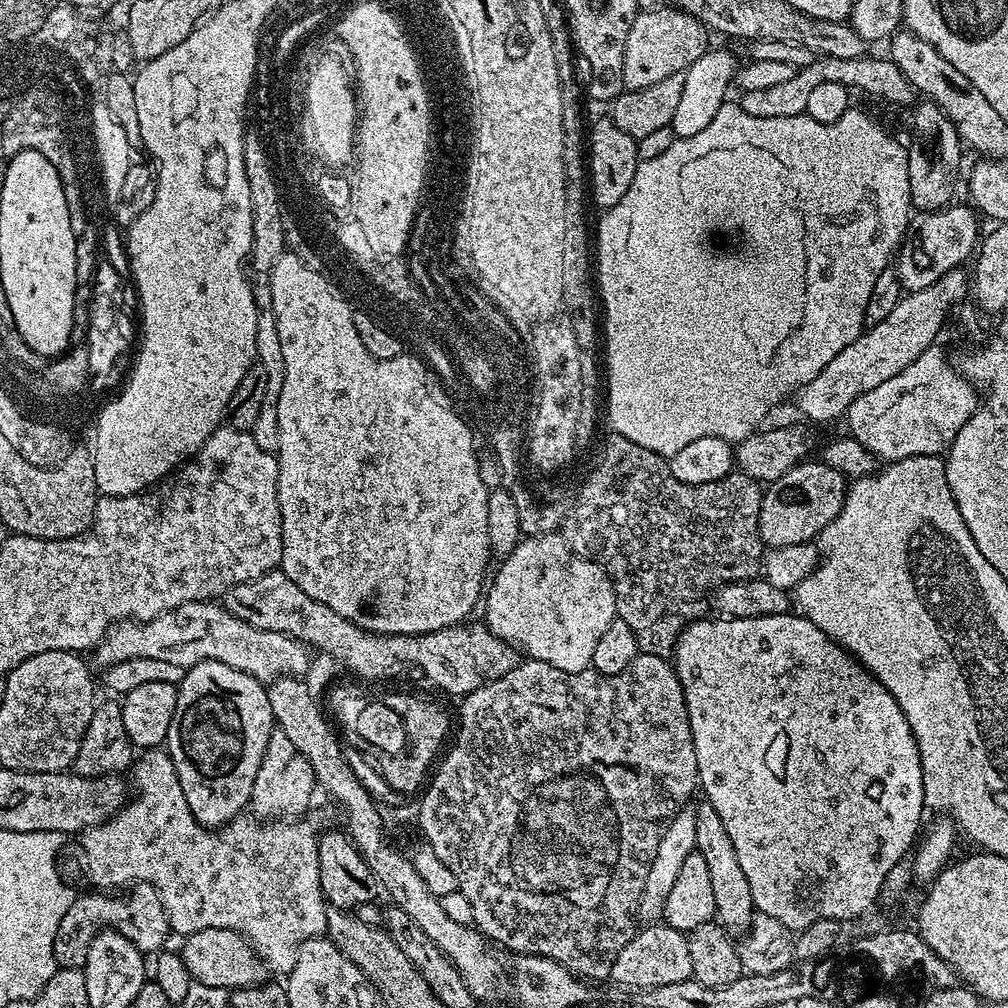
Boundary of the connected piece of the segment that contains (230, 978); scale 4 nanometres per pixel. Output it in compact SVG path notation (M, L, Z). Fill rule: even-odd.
M211 928L198 930L185 938L185 945L180 950L182 962L186 962L186 970L190 970L193 981L205 986L214 986L235 990L238 988L254 988L265 983L270 973L264 959L251 948L244 937L234 930Z

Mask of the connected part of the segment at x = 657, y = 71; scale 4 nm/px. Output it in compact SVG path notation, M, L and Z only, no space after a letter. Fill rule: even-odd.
M657 6L637 11L626 38L622 62L622 82L625 89L630 92L642 90L646 86L654 86L654 82L662 82L662 78L670 78L670 74L685 72L690 65L698 62L698 58L702 58L704 52L709 51L708 36L710 37L709 29L698 18L679 7Z

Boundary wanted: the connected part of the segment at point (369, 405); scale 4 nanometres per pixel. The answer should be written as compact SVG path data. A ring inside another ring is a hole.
M291 250L284 251L278 262L274 262L270 274L270 298L276 319L274 335L280 339L278 347L284 363L284 375L278 384L278 506L282 514L279 571L284 572L286 578L298 586L298 590L306 590L310 598L322 602L322 606L330 606L334 614L354 622L367 632L384 632L388 636L421 636L465 623L471 617L468 615L475 608L477 611L481 603L490 561L490 534L486 532L486 506L490 489L482 482L480 456L472 441L472 432L468 429L469 421L456 420L452 412L444 412L444 408L440 408L440 404L424 392L426 364L421 357L407 354L389 360L374 358L374 354L362 346L362 338L358 338L358 326L354 326L352 317L354 308L345 293L323 271L311 269Z

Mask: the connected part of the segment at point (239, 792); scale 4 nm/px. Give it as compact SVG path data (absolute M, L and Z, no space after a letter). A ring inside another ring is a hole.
M203 660L185 671L176 693L178 702L170 722L166 751L174 762L178 782L182 782L182 794L186 794L186 804L194 818L215 830L229 824L249 807L254 777L258 775L258 766L262 766L262 754L266 754L266 742L270 742L274 727L268 690L261 681L234 666L226 666L226 662Z

